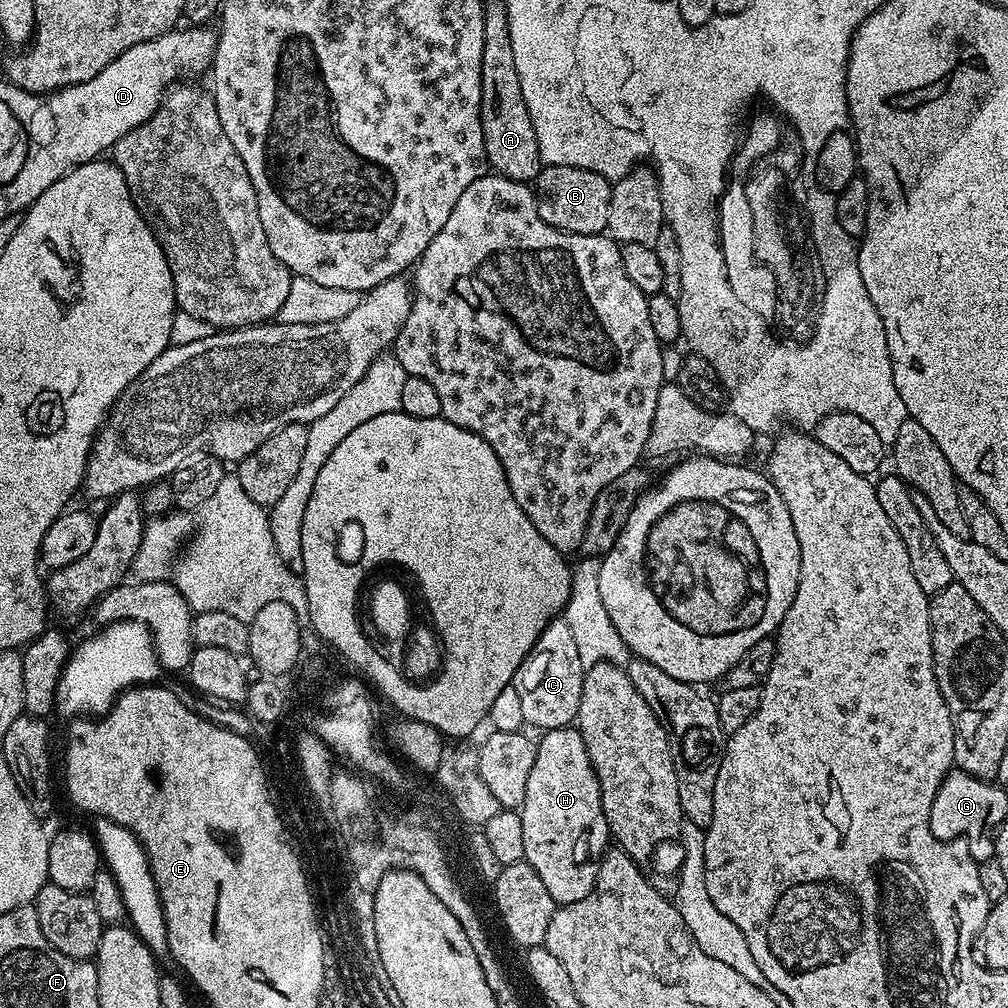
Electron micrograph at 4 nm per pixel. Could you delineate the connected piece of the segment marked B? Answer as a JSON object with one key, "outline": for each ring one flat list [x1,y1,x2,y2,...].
{"outline":[[544,164,534,181,536,209,542,222,570,234,595,236,603,233,608,226,611,193,612,184,602,174,578,166]]}

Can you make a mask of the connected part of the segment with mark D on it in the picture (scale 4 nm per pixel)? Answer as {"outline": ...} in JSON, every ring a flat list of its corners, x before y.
{"outline":[[188,26,185,32,169,30,163,36,156,36,152,40,130,46,130,50,118,54,118,58,111,60,93,80,87,80,81,84,70,84,64,88,61,96,56,96,56,100,52,100,52,111,58,113,56,138,44,145,44,152,40,152,40,156,32,156,32,160,23,164,20,175,11,177,8,180,9,184,4,188,2,199,10,206,11,211,14,210,17,214,23,213,31,208,34,201,47,190,44,186,44,156,56,156,56,164,48,164,48,168,56,168,56,177,60,180,78,165,97,159,102,153,111,149,118,138,122,138,130,130,134,130,142,122,150,119,159,108,164,93,168,91,173,82,179,81,176,79,187,68,202,68,207,63,208,66,216,51,218,39,217,33,213,29,211,32,210,28,208,26]]}

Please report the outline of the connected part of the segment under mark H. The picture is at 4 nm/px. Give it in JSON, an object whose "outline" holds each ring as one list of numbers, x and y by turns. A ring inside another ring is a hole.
{"outline":[[572,726,553,728,545,731,540,745,535,745,536,757,532,763,524,793,528,795,528,812,519,809,522,818,522,842,524,843,524,860,542,878,542,886,556,900,557,905,565,906,586,899,588,884,583,884,575,865,572,865,572,844,576,844,576,836,580,836,580,828,584,824,596,824,596,784,592,784,592,776,588,776,588,764,584,764,584,754,580,752,580,740,572,736],[532,816,536,816,536,828,528,828,532,824]]}

